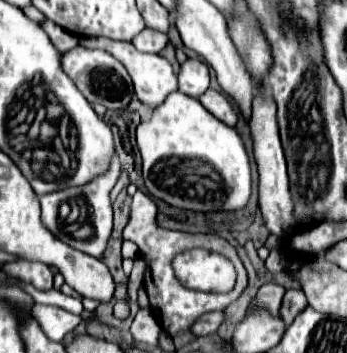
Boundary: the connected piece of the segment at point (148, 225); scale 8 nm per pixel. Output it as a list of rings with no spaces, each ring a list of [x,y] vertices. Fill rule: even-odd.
[[[137,191],[133,195],[133,207],[131,207],[131,219],[123,231],[123,237],[137,243],[139,247],[139,255],[145,259],[147,263],[147,271],[145,271],[145,291],[149,295],[149,303],[151,303],[151,309],[153,309],[153,315],[157,319],[157,323],[173,337],[175,333],[179,331],[189,331],[191,323],[201,317],[203,313],[207,311],[225,311],[227,305],[231,305],[233,301],[239,299],[241,295],[241,275],[247,275],[239,255],[237,255],[237,249],[223,237],[219,235],[191,235],[191,233],[179,233],[179,231],[169,231],[169,229],[161,229],[157,227],[155,223],[155,215],[157,215],[157,207],[155,207],[155,201],[145,195],[143,191]],[[191,247],[205,247],[205,249],[211,249],[211,251],[217,251],[221,255],[225,255],[233,265],[235,265],[235,271],[237,271],[237,285],[233,291],[229,293],[203,293],[203,291],[189,291],[185,289],[173,275],[173,267],[171,267],[171,259],[185,251],[185,249],[191,249]]]

